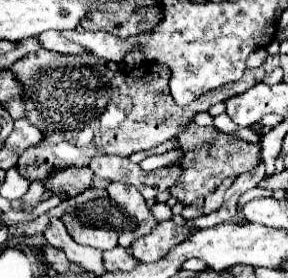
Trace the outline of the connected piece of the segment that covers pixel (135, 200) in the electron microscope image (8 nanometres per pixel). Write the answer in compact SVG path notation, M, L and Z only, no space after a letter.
M111 183L107 187L111 201L115 201L131 219L135 219L137 227L133 231L123 231L119 235L119 245L129 249L133 241L145 237L151 229L155 229L159 225L159 221L153 217L153 213L149 211L149 207L145 205L143 195L131 187L131 185L123 185L123 183Z

